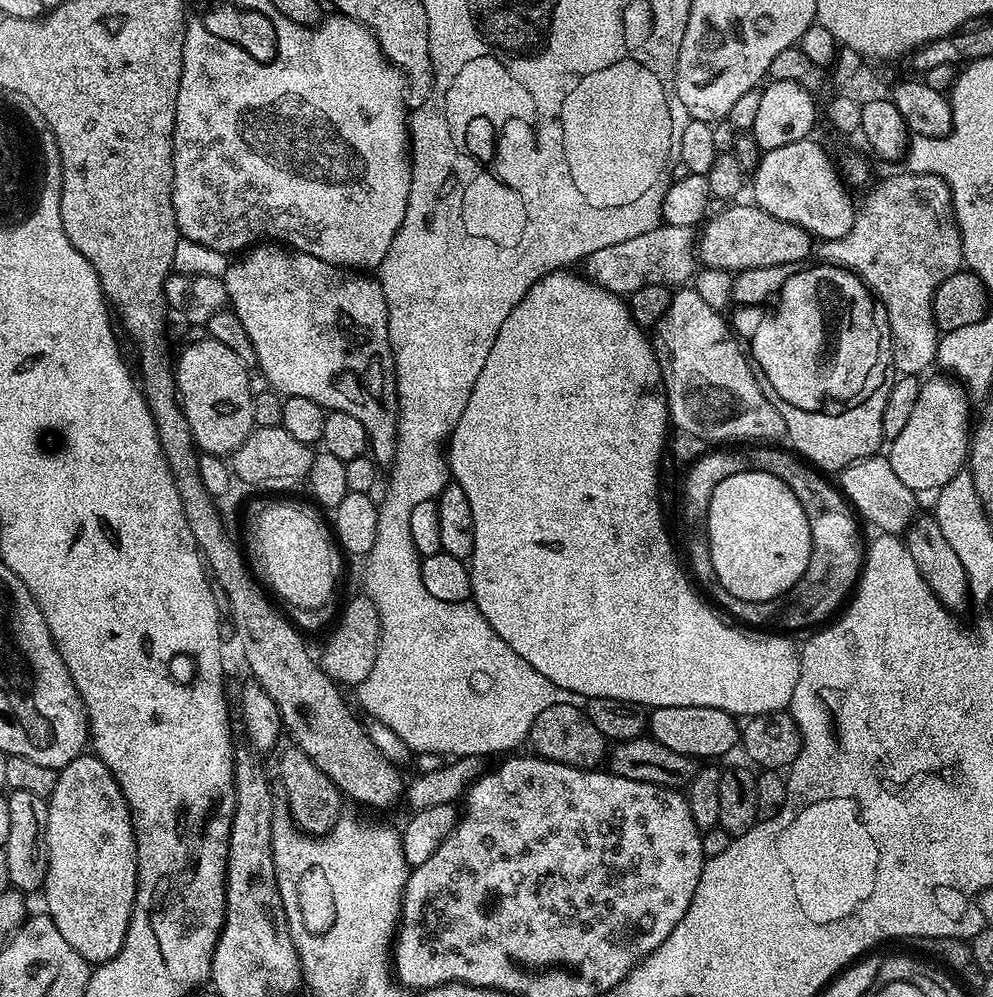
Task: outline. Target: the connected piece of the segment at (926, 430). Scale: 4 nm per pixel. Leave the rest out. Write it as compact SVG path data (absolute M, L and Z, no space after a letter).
M932 378L921 383L918 401L905 429L889 443L890 450L886 452L892 472L916 494L941 489L961 471L967 459L968 396L957 381L946 378Z

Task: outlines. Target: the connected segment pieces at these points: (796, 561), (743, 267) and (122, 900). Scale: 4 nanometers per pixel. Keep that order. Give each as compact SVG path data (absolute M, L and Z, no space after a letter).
M739 472L722 478L714 486L707 501L706 541L713 558L713 570L718 582L735 597L746 602L766 603L776 596L795 589L799 579L810 566L812 539L806 514L798 498L785 480L779 480L769 472Z
M729 203L721 207L724 209L717 216L709 215L703 221L698 232L698 244L700 240L700 260L705 269L739 274L751 268L792 266L795 260L813 255L813 237L797 224L787 224L774 218L756 207L755 203L740 203Z
M81 754L76 756L65 768L59 769L56 777L56 785L51 796L47 797L48 802L48 829L46 830L45 842L48 844L48 869L42 889L46 914L58 926L58 934L82 954L82 958L87 960L89 965L99 966L105 964L107 960L113 960L122 950L126 942L126 930L130 926L130 918L134 910L134 898L136 897L136 835L132 829L132 815L128 809L128 803L120 792L118 782L110 774L110 770L94 754Z

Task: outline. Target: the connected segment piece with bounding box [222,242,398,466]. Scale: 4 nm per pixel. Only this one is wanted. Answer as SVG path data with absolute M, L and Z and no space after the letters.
M260 242L249 247L243 254L237 255L227 265L222 275L224 285L228 291L228 304L231 311L242 322L246 334L250 336L250 342L254 346L256 364L262 375L268 379L267 387L275 390L281 397L298 396L310 398L312 402L318 402L326 410L333 412L345 412L358 418L362 426L366 426L366 434L370 441L371 451L380 452L380 460L384 466L391 465L396 457L396 418L398 415L398 401L396 399L396 367L392 361L392 347L388 337L388 311L386 310L386 298L380 289L379 279L372 280L368 274L361 274L356 270L338 268L330 262L322 262L322 258L314 258L314 254L297 252L287 246L281 246L276 242Z

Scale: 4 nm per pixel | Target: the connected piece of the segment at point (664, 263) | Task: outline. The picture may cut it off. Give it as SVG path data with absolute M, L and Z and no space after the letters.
M661 223L654 230L646 230L646 234L638 234L638 238L629 238L626 242L596 250L583 261L582 270L591 282L602 286L607 292L617 294L627 294L642 290L642 286L655 284L680 286L687 281L684 279L688 275L689 279L694 272L694 267L692 268L691 262L688 261L688 243L691 240L693 243L693 229Z

